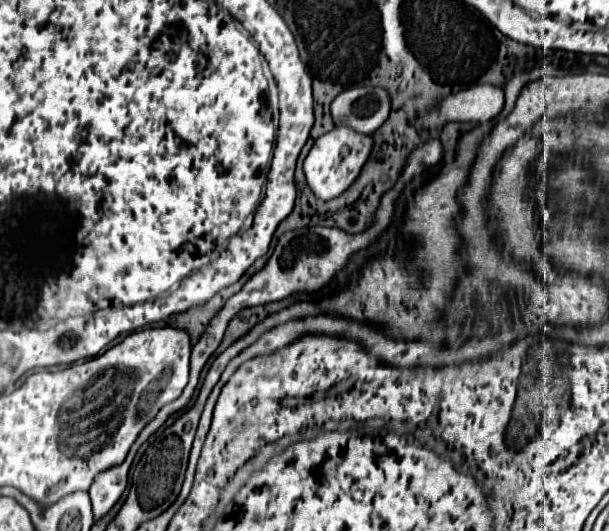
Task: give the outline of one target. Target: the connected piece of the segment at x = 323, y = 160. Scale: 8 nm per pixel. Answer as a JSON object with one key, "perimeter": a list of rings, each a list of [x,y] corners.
{"perimeter":[[[334,128],[324,136],[320,136],[304,160],[304,176],[314,196],[318,196],[320,200],[330,200],[340,196],[360,174],[360,168],[368,158],[370,148],[372,148],[372,138],[358,134],[352,128]]]}

